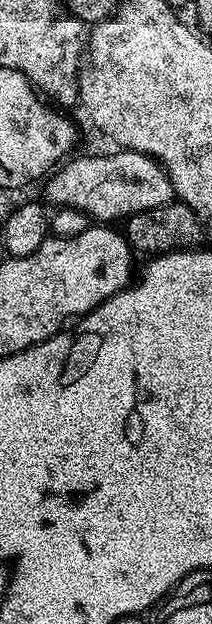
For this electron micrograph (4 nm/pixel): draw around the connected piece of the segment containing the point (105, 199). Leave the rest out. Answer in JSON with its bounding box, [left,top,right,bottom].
[46,149,175,221]

